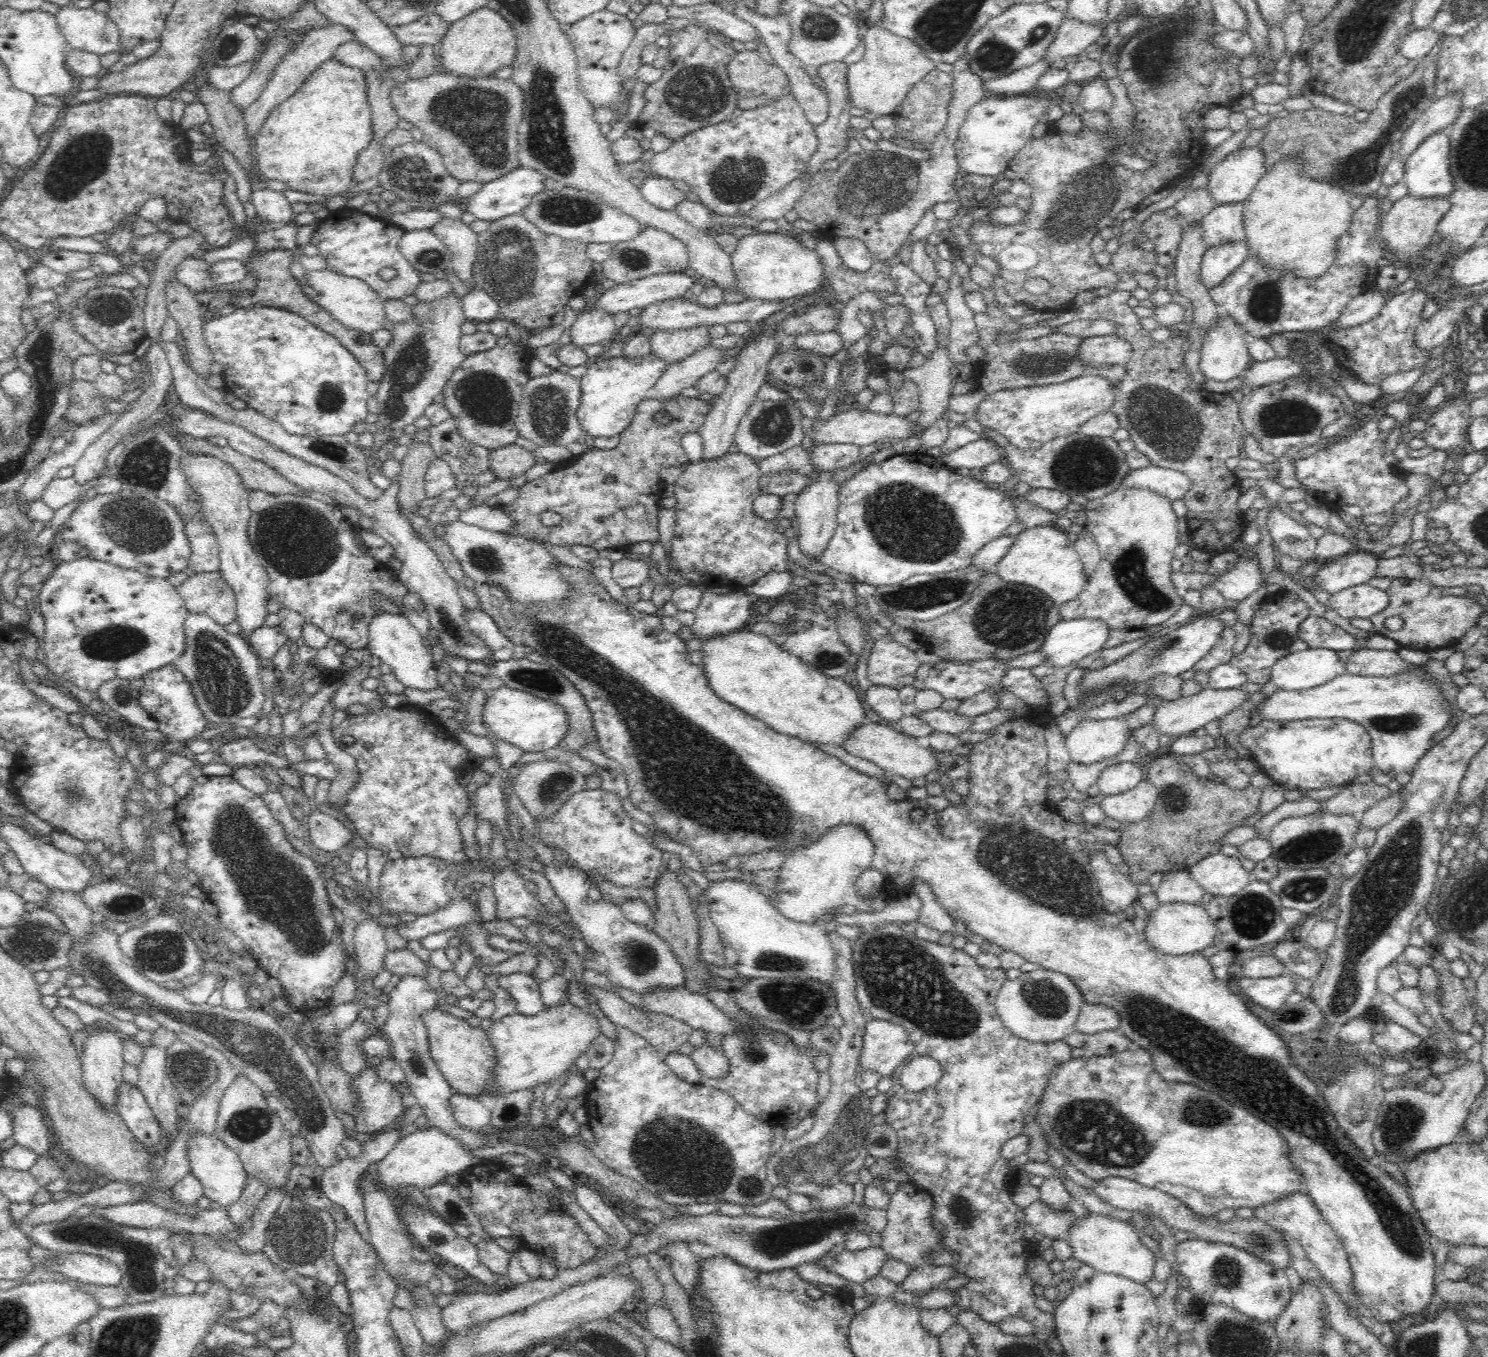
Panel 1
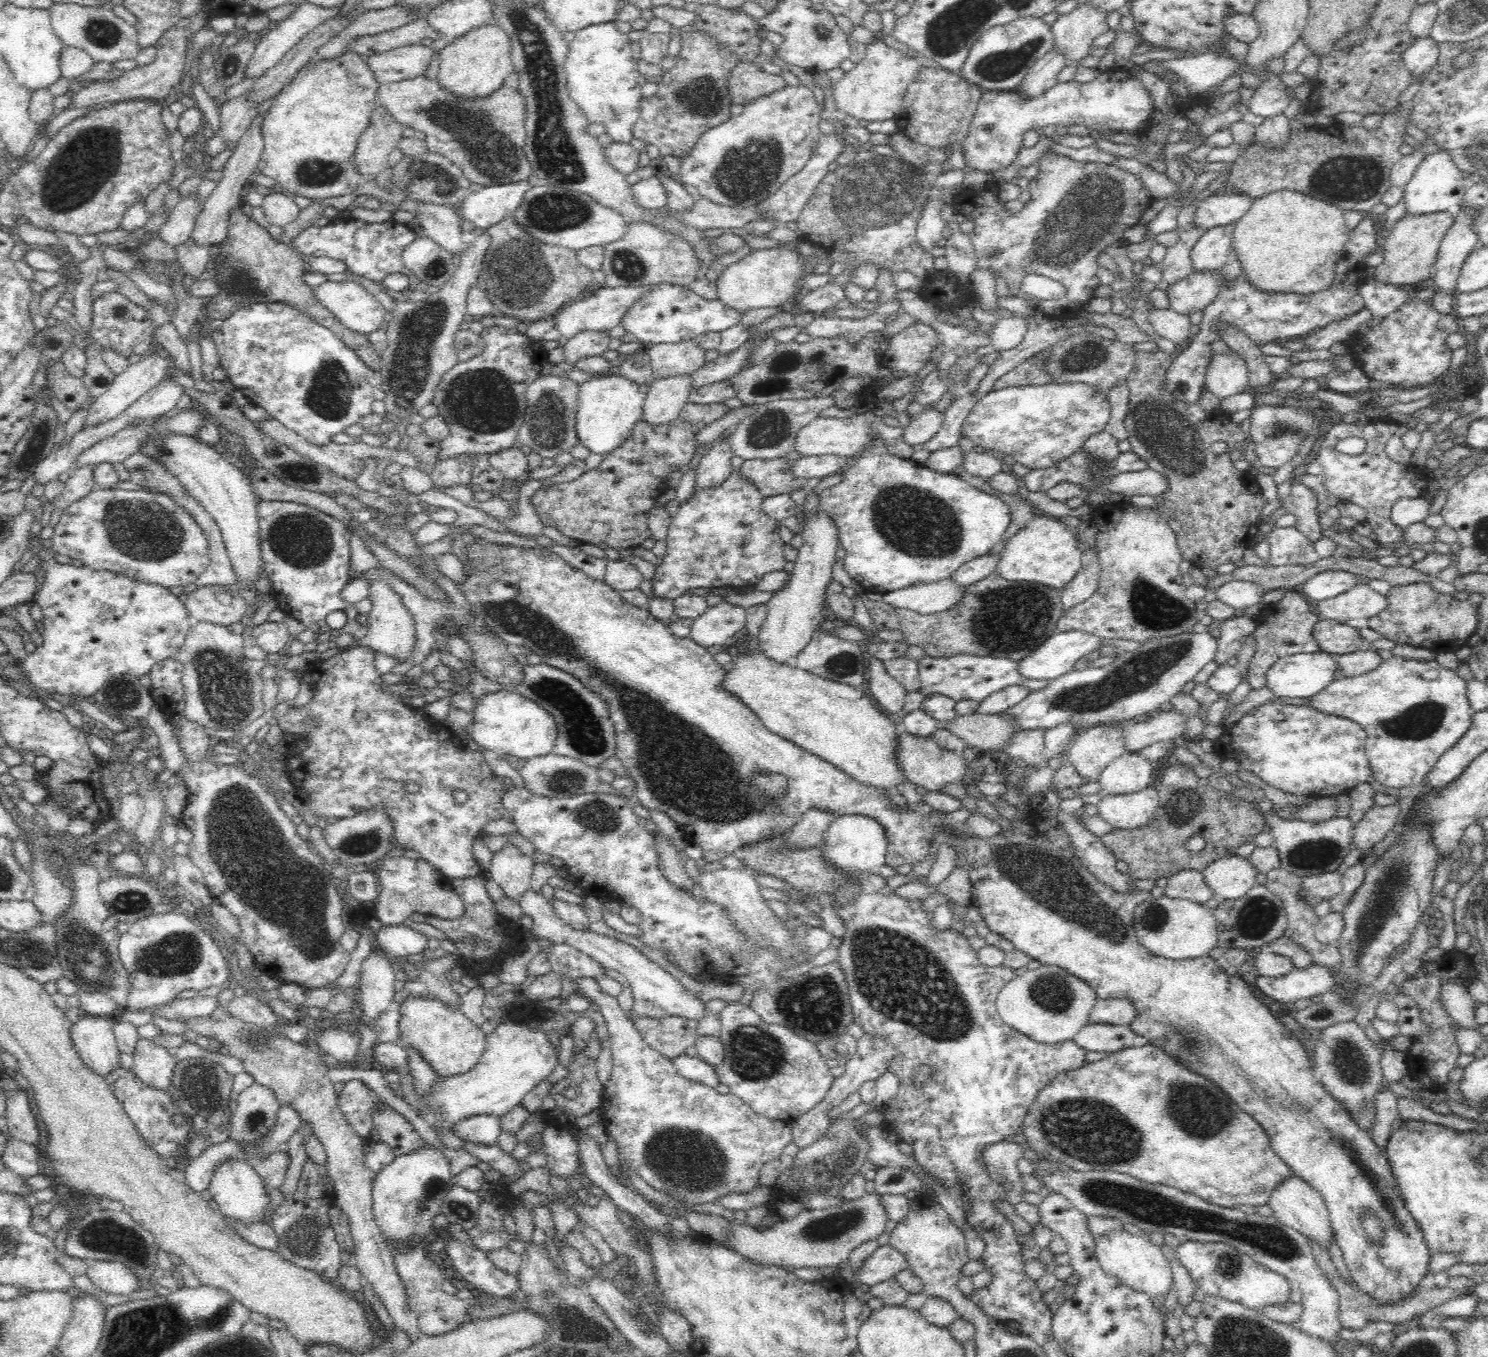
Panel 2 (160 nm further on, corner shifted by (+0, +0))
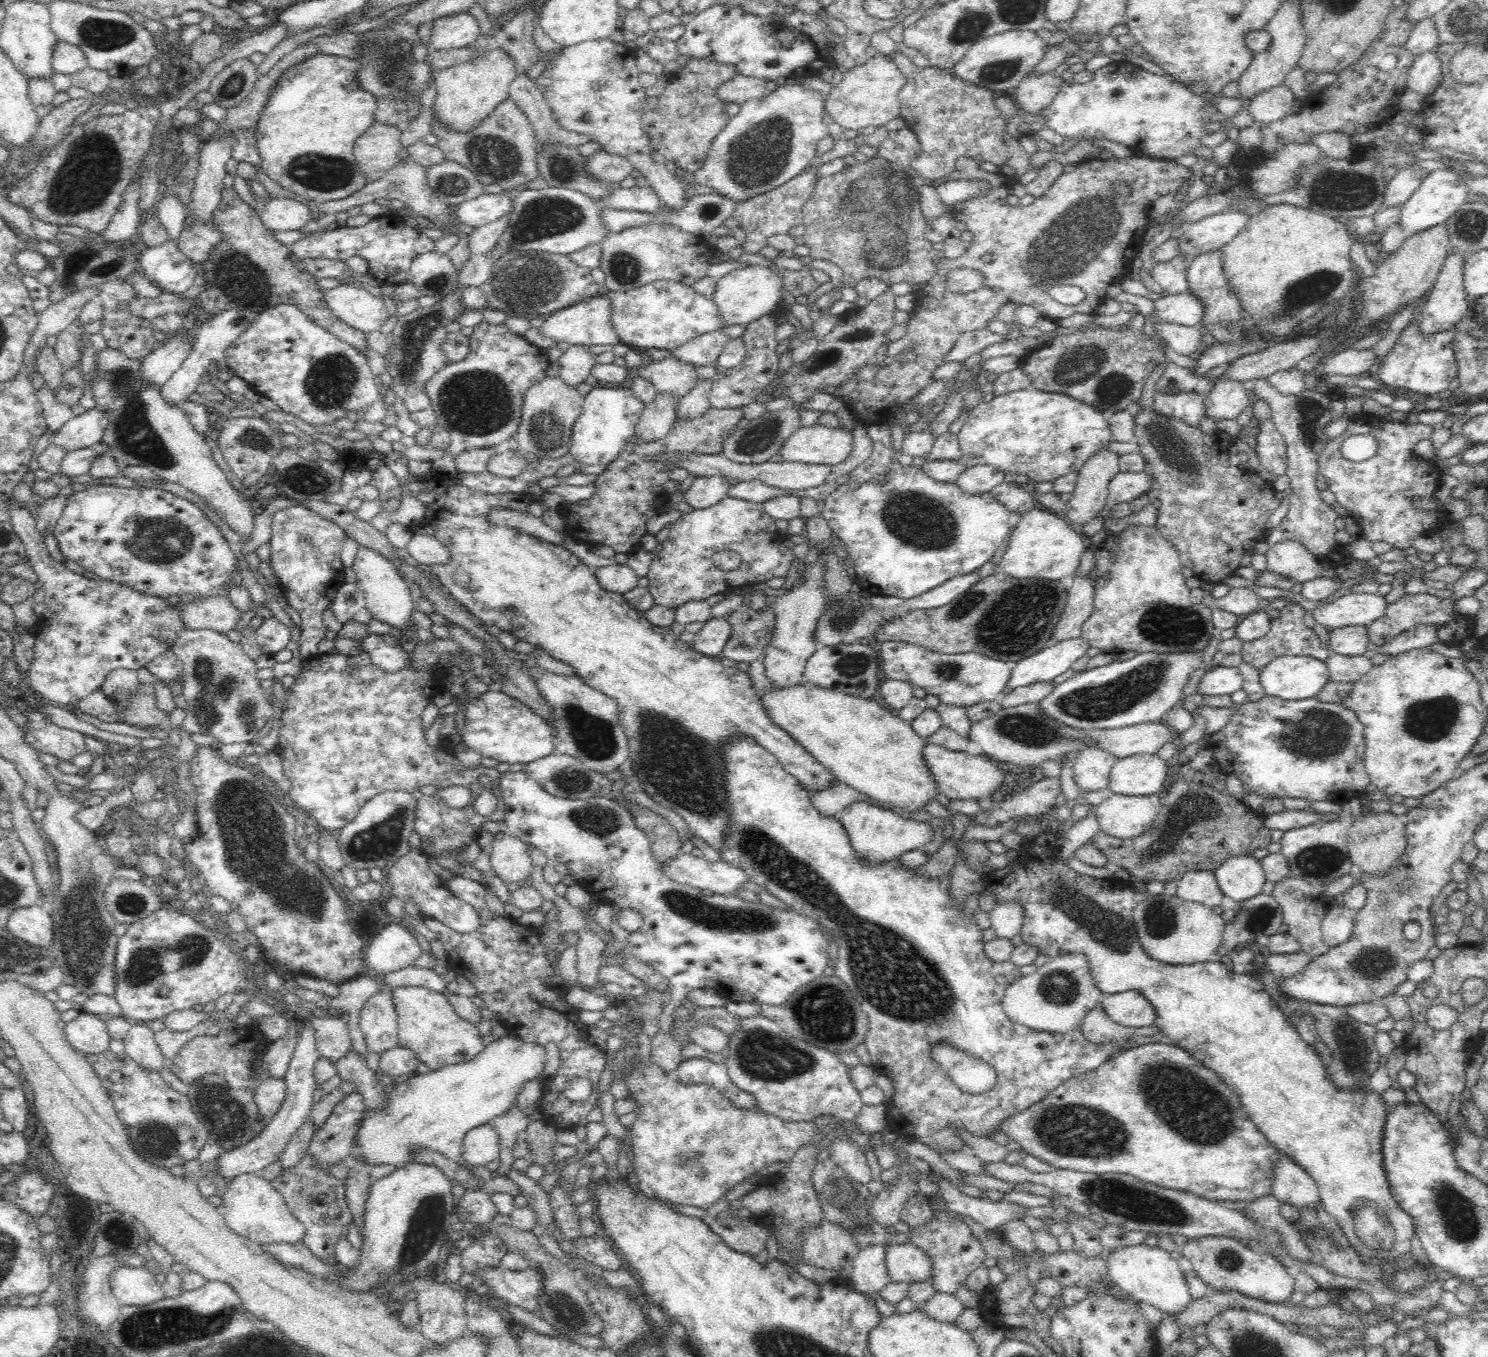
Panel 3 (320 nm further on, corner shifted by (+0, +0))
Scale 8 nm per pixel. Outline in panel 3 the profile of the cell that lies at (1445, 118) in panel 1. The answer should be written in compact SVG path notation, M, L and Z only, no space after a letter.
M1416 164L1406 166L1406 169L1402 169L1389 182L1383 204L1388 207L1396 207L1400 211L1413 192L1416 192L1421 181L1421 169Z

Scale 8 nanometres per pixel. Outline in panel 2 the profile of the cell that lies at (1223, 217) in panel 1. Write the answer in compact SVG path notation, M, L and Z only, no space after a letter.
M1234 225L1211 228L1200 237L1191 252L1192 271L1197 274L1214 272L1221 280L1220 289L1236 283L1243 275L1230 241L1232 230Z

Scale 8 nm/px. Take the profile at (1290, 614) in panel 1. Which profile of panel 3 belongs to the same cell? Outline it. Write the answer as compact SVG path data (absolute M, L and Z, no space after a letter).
M1288 601L1287 606L1280 612L1280 618L1273 620L1272 628L1270 632L1266 633L1266 636L1243 643L1241 653L1244 657L1244 663L1261 671L1271 660L1284 655L1309 656L1326 662L1331 650L1322 645L1314 631L1304 625L1305 613L1306 611L1299 605L1296 606L1293 602Z

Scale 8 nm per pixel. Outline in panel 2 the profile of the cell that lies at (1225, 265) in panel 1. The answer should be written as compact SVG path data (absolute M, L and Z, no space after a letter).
M1192 272L1186 280L1171 284L1165 290L1169 302L1167 307L1186 316L1194 311L1202 313L1217 297L1220 283L1219 276L1214 272Z

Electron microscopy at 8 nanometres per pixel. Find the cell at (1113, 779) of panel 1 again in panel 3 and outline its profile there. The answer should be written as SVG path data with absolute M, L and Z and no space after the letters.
M1135 755L1130 758L1117 760L1112 767L1109 788L1116 794L1124 796L1150 796L1164 793L1164 782L1168 778L1168 766L1166 761L1157 755Z

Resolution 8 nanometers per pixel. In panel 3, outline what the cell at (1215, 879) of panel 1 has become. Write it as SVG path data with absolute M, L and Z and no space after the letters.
M1251 854L1229 858L1213 873L1223 895L1235 903L1258 896L1266 880L1261 860Z

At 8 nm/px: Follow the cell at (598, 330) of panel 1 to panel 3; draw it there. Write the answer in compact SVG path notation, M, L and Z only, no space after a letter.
M570 345L559 358L559 377L566 385L577 389L584 383L595 367L595 355L588 351L584 345Z

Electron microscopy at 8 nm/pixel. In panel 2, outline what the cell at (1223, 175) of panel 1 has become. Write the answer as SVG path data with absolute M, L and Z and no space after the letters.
M1220 193L1197 203L1194 225L1204 234L1211 228L1236 224L1252 208L1253 202L1240 193Z

